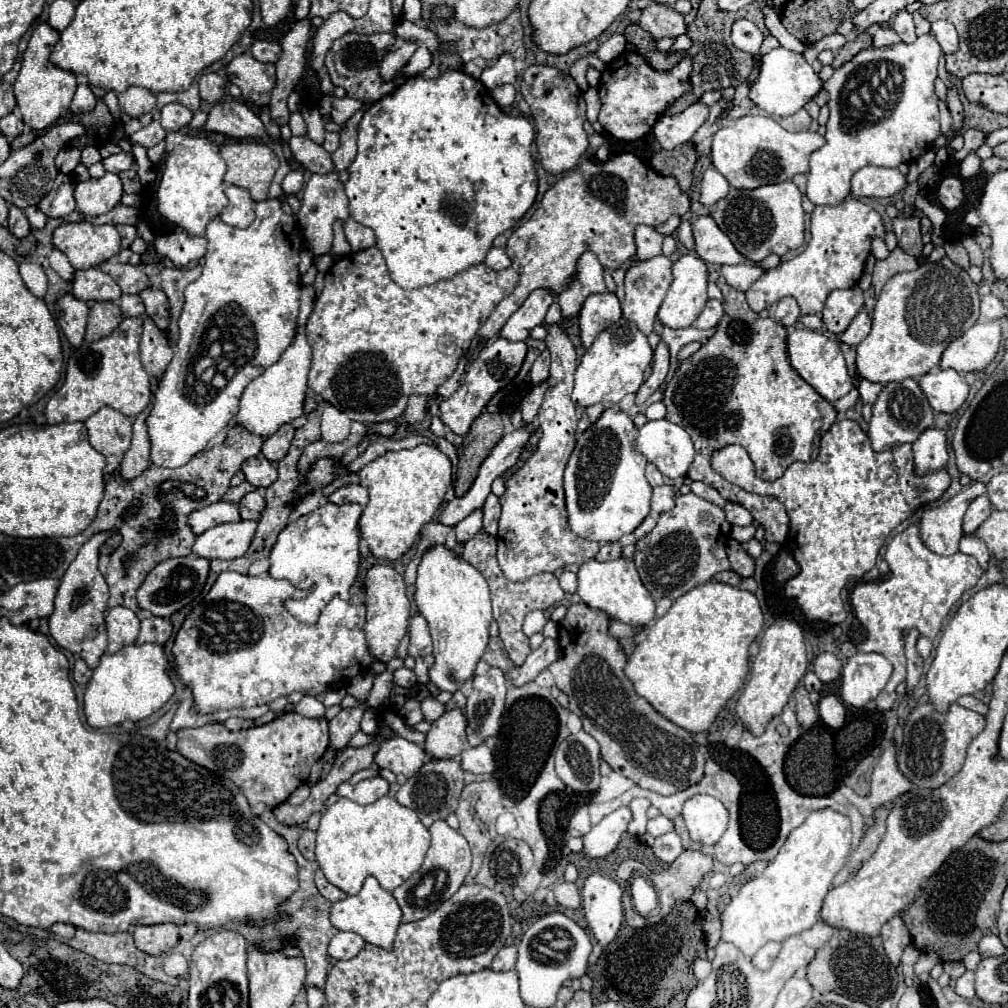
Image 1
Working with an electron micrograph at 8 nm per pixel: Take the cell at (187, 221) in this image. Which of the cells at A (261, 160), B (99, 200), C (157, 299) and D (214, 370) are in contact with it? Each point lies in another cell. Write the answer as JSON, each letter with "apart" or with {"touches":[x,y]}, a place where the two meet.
{"A":{"touches":[225,164]},"B":"apart","C":"apart","D":{"touches":[207,224]}}

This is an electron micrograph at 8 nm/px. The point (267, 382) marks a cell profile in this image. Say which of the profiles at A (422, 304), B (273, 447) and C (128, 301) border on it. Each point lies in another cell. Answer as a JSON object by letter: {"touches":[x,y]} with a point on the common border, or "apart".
{"A":{"touches":[308,342]},"B":{"touches":[277,429]},"C":"apart"}

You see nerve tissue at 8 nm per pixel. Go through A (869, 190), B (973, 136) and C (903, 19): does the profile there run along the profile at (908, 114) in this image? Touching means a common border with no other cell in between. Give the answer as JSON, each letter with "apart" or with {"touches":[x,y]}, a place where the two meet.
{"A":{"touches":[866,166]},"B":"apart","C":{"touches":[910,42]}}

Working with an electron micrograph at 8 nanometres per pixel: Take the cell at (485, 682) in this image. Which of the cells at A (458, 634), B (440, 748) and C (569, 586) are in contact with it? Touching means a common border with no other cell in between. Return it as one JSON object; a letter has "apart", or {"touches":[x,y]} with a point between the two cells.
{"A":{"touches":[475,668]},"B":{"touches":[464,728]},"C":"apart"}

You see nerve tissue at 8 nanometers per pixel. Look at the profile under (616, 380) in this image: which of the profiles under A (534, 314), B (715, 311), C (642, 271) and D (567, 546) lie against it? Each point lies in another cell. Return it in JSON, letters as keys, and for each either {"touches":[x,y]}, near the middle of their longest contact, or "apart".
{"A":"apart","B":"apart","C":{"touches":[635,324]},"D":{"touches":[573,387]}}

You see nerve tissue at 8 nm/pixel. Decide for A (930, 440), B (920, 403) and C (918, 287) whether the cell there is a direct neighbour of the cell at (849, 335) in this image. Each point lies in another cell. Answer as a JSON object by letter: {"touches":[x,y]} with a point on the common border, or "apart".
{"A":"apart","B":"apart","C":{"touches":[869,331]}}

